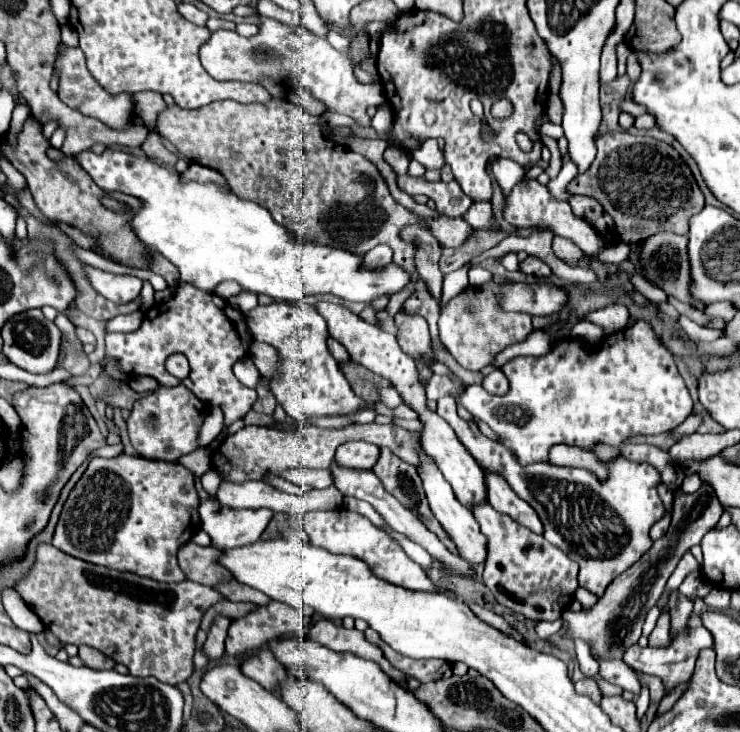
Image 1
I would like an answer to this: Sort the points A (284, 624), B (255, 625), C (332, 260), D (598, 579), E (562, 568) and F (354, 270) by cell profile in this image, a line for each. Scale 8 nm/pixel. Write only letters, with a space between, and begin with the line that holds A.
A B
C F
D
E

